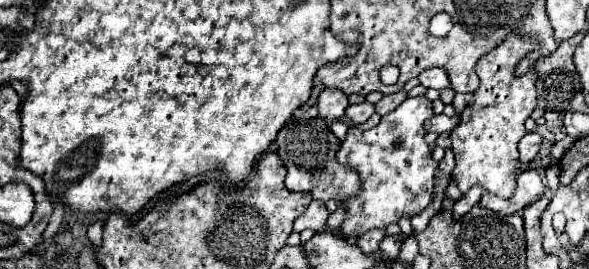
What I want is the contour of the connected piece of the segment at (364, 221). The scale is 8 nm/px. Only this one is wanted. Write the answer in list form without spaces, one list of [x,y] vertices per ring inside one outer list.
[[[416,96],[406,98],[398,110],[382,116],[376,128],[360,130],[352,126],[348,130],[336,158],[340,164],[352,166],[352,170],[358,172],[362,188],[356,196],[340,204],[346,208],[342,224],[344,236],[360,236],[372,228],[386,230],[388,224],[394,224],[400,218],[412,218],[430,206],[438,162],[424,142],[424,122],[432,116],[432,102],[426,96]]]

